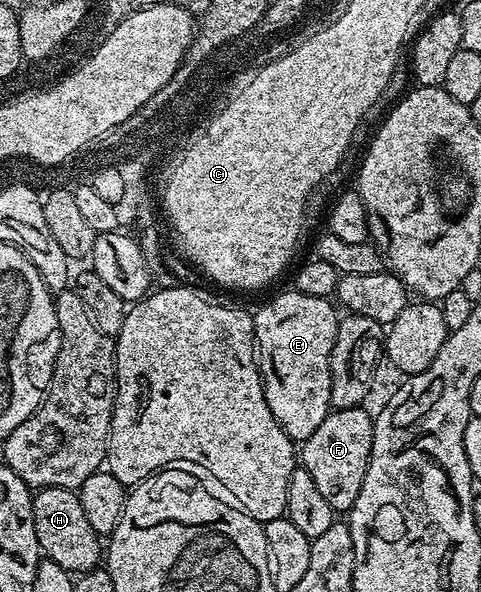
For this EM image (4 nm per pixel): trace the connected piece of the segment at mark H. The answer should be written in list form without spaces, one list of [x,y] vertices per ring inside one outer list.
[[[41,487],[34,492],[31,504],[33,529],[37,529],[39,549],[46,558],[57,561],[57,565],[75,575],[94,571],[100,566],[103,559],[103,543],[86,520],[85,509],[82,508],[76,492]]]

